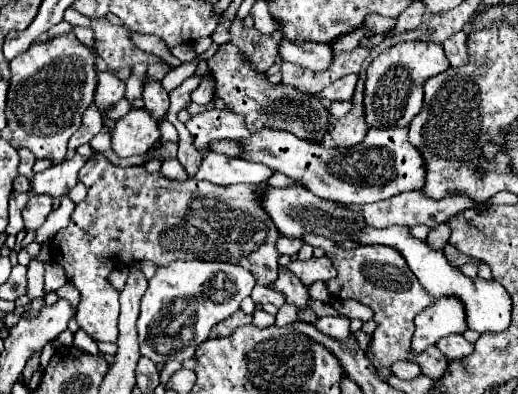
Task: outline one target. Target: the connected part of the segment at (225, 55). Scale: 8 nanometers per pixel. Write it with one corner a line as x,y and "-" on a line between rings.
222,44
218,52
208,60
208,66
216,84
216,96
226,102
228,110
242,114
248,128
254,132
260,128
276,128
312,142
322,142
322,138
328,134
330,112
316,96
308,96
308,92
302,94
298,88
284,84
272,84
264,72
256,72
250,60
240,56
234,44

